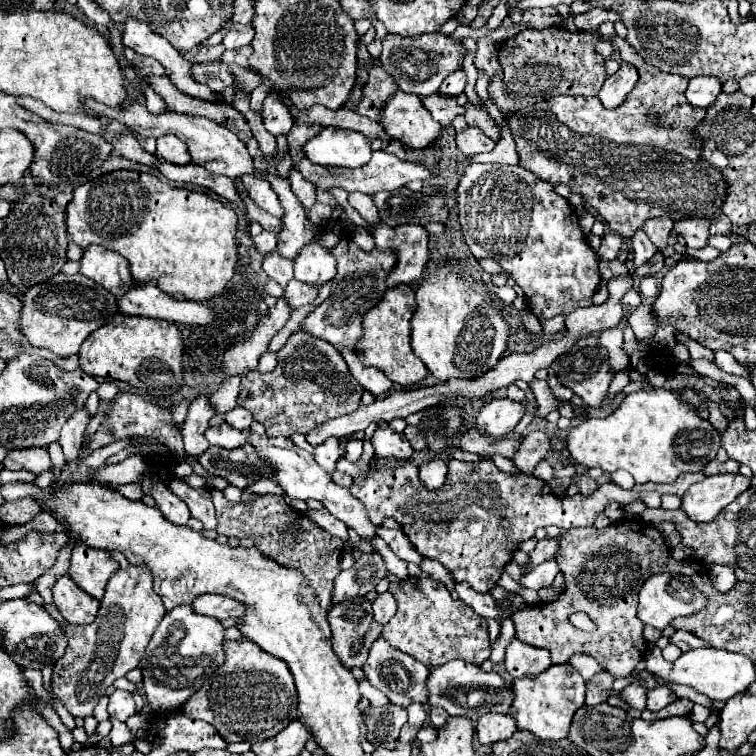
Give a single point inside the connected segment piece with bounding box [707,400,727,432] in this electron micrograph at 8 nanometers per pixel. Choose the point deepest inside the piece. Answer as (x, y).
(719, 421)

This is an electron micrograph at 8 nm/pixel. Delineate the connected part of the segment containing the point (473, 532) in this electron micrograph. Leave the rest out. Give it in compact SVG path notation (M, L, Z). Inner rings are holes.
M449 460L447 482L439 490L427 490L419 482L415 462L399 462L399 466L387 466L387 470L379 470L379 466L369 466L367 472L353 476L353 484L351 484L349 492L365 504L371 522L375 522L377 526L383 522L383 518L395 518L399 522L399 526L403 528L405 536L409 538L411 546L421 556L441 562L449 570L449 574L455 582L467 582L475 592L489 592L497 584L499 576L505 570L505 564L513 558L519 544L529 540L535 534L537 528L557 526L561 530L569 530L569 528L575 528L575 526L593 526L597 514L601 514L605 510L607 502L611 502L611 500L615 500L619 504L627 504L627 502L639 500L637 498L639 492L651 492L651 490L657 490L659 494L683 496L691 484L695 484L695 482L699 482L699 480L711 476L711 474L735 474L735 472L739 472L739 466L741 464L735 462L735 460L727 460L727 462L713 460L703 468L703 472L683 474L673 484L643 484L643 486L635 486L633 490L623 490L617 484L607 482L593 496L575 494L575 496L559 498L551 492L551 486L547 482L543 482L535 476L529 476L529 474L505 474L489 460L481 460L481 462ZM503 518L507 518L511 522L509 530L503 530L499 526L499 522Z

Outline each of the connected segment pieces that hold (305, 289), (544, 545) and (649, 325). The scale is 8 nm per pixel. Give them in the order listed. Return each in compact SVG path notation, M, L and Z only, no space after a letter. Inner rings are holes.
M291 280L287 286L285 286L285 292L283 292L283 298L287 298L287 304L291 304L293 308L301 308L305 304L311 304L315 298L317 298L317 292L313 286L307 286L299 280Z
M543 538L543 540L539 540L539 542L537 542L537 546L535 546L535 550L529 554L529 562L527 562L527 566L523 566L523 568L521 568L521 574L527 574L531 568L539 566L541 562L555 558L557 546L559 546L559 538L553 538L553 540Z
M641 304L639 308L635 308L635 310L631 312L631 316L627 318L627 322L629 322L629 326L633 328L637 340L653 338L653 336L655 336L655 330L659 328L657 318L651 314L651 306L649 306L649 304Z

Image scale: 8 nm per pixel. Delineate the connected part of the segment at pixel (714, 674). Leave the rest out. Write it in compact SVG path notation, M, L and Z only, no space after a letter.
M651 646L645 660L647 660L647 670L649 672L661 676L667 682L693 686L697 692L709 696L711 700L729 700L735 694L747 692L749 684L755 682L755 666L753 666L753 662L743 654L735 654L735 652L727 652L727 650L697 648L697 650L681 654L681 658L671 664L671 662L663 660L661 650L657 646Z

